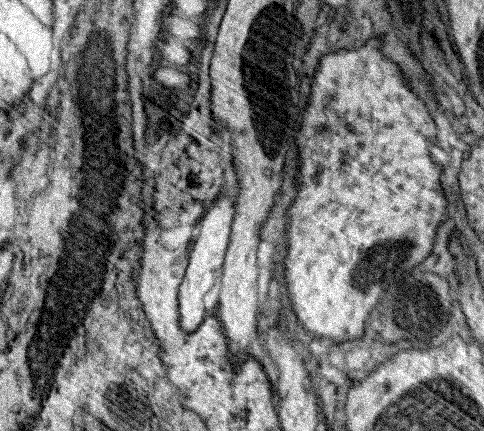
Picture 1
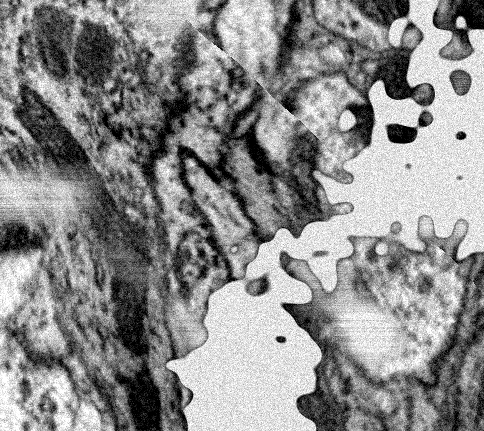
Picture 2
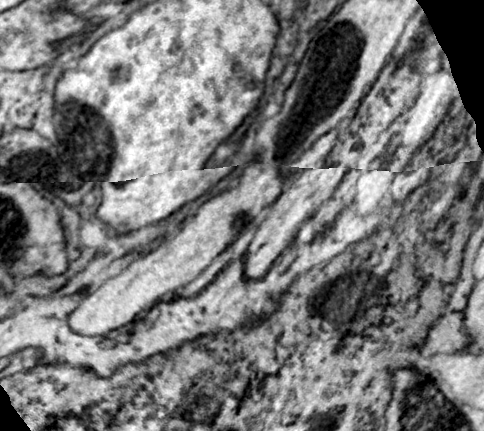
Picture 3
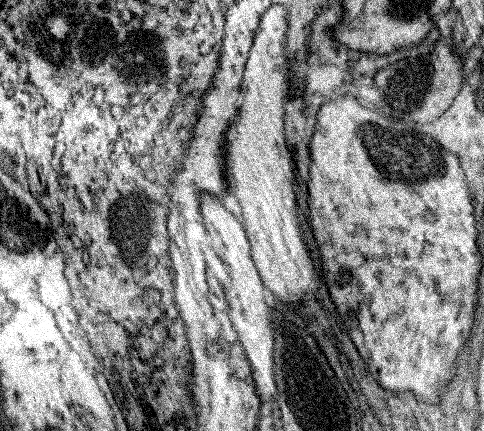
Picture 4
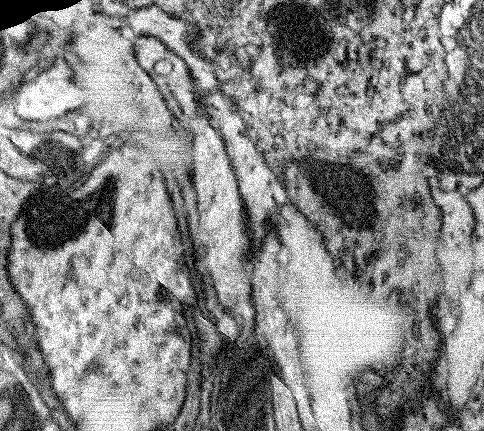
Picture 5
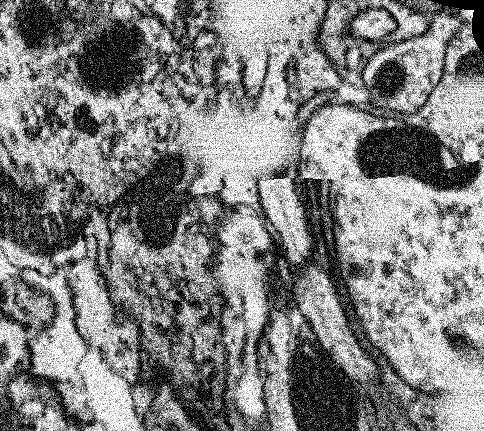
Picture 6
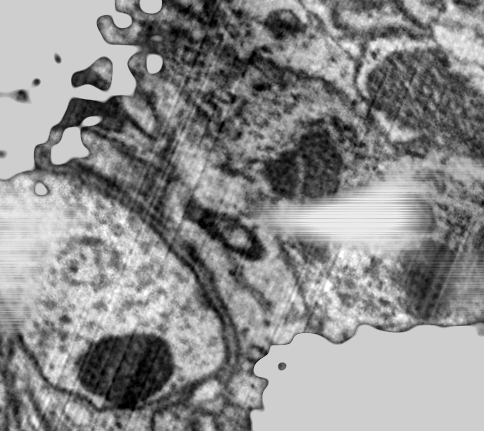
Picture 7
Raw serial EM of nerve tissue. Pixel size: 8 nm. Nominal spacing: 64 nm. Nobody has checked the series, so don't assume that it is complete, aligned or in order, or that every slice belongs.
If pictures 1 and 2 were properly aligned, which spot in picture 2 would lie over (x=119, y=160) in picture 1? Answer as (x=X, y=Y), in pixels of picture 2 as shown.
(x=143, y=308)

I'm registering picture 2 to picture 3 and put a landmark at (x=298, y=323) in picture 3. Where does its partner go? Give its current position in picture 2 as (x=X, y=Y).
(x=143, y=194)

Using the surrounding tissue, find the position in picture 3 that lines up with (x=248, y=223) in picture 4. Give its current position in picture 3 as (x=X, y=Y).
(x=262, y=208)

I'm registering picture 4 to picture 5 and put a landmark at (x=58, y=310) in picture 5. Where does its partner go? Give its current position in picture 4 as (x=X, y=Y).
(x=457, y=233)

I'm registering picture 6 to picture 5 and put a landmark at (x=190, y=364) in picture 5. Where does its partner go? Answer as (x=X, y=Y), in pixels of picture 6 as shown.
(x=370, y=341)

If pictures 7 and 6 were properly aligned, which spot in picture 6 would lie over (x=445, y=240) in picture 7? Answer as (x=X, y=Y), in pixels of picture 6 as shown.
(x=75, y=81)

